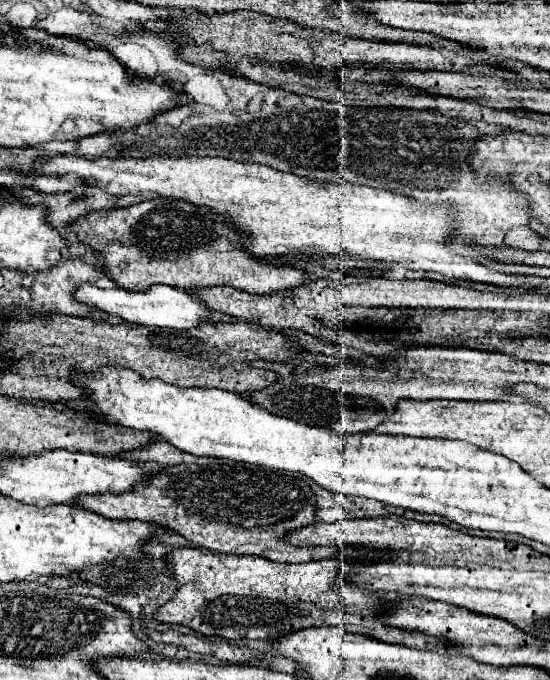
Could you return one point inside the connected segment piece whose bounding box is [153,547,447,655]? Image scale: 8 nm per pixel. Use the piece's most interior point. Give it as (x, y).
(234, 597)

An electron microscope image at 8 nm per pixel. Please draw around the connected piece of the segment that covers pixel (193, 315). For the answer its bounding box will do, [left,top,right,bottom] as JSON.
[73,283,211,329]

